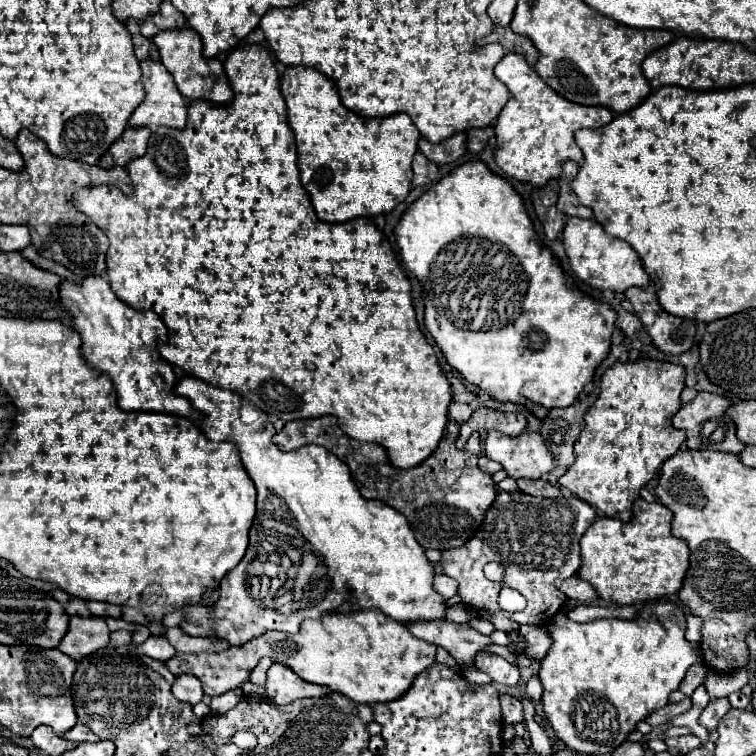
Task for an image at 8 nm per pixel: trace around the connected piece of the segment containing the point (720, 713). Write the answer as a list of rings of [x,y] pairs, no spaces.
[[[721,698],[721,700],[713,700],[709,702],[709,706],[703,710],[703,714],[699,716],[699,724],[707,730],[717,730],[717,724],[719,720],[725,716],[725,712],[731,708],[729,700],[727,698]]]

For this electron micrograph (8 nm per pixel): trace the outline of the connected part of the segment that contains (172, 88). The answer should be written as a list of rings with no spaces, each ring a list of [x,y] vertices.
[[[143,60],[141,62],[141,70],[143,70],[143,86],[147,92],[145,102],[131,114],[129,118],[129,126],[131,128],[159,128],[159,126],[167,126],[167,128],[175,128],[175,130],[183,130],[185,122],[187,122],[187,100],[183,98],[183,94],[177,90],[173,76],[167,72],[167,68],[161,62],[155,60]]]

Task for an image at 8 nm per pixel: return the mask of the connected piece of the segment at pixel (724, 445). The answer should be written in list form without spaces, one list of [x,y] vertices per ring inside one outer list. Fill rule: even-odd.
[[[699,392],[693,402],[681,406],[681,410],[673,416],[673,428],[687,432],[689,450],[717,450],[717,452],[737,454],[745,448],[745,444],[735,434],[735,422],[731,418],[725,418],[725,410],[729,406],[731,406],[731,402],[719,394]]]

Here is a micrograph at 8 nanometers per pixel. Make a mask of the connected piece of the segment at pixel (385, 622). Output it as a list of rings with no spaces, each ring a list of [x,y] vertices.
[[[361,610],[355,614],[327,614],[317,620],[305,620],[297,634],[265,632],[257,640],[243,646],[231,646],[211,660],[191,656],[193,660],[199,660],[195,670],[191,668],[187,654],[175,654],[167,662],[167,668],[173,676],[187,672],[197,676],[205,694],[219,696],[247,682],[257,662],[263,656],[269,656],[271,660],[293,668],[305,682],[327,686],[357,704],[377,704],[401,698],[411,688],[413,680],[435,662],[435,652],[435,644],[415,638],[401,622],[391,620],[379,610]]]

